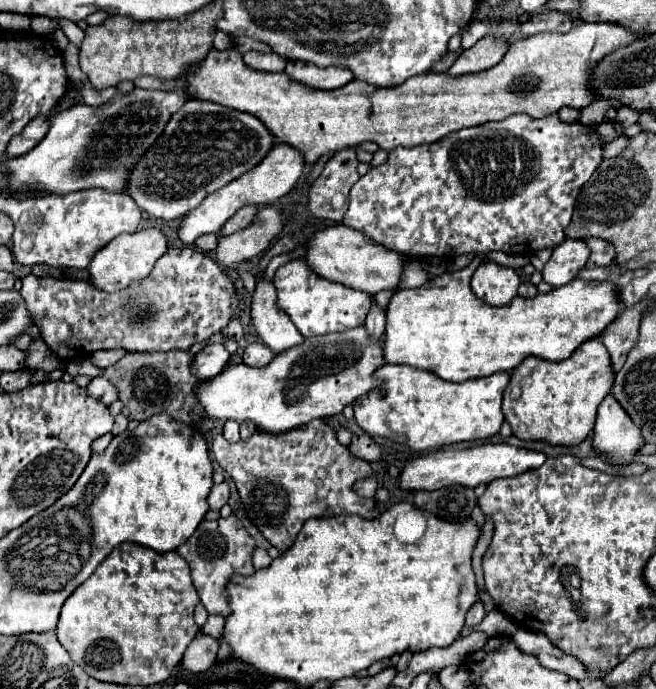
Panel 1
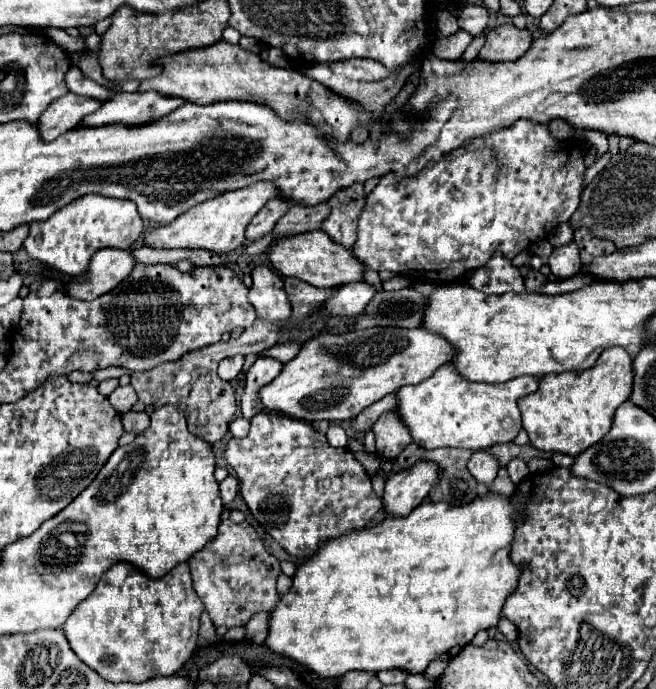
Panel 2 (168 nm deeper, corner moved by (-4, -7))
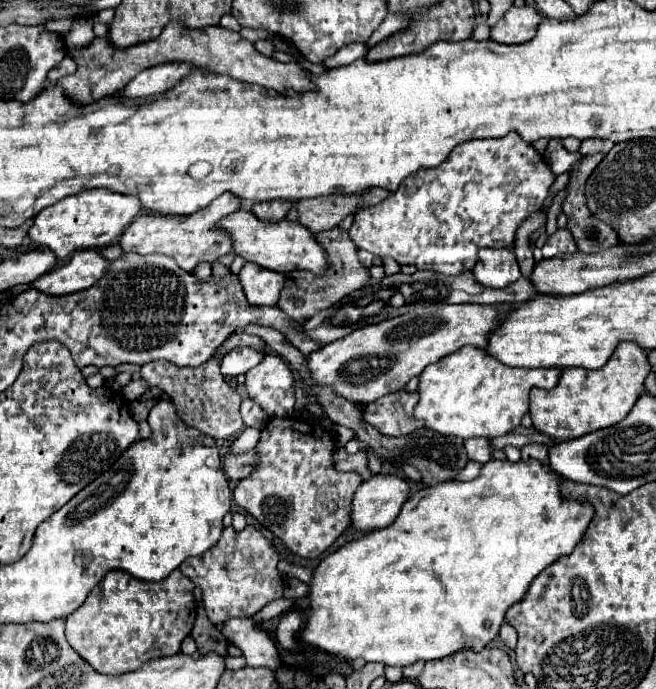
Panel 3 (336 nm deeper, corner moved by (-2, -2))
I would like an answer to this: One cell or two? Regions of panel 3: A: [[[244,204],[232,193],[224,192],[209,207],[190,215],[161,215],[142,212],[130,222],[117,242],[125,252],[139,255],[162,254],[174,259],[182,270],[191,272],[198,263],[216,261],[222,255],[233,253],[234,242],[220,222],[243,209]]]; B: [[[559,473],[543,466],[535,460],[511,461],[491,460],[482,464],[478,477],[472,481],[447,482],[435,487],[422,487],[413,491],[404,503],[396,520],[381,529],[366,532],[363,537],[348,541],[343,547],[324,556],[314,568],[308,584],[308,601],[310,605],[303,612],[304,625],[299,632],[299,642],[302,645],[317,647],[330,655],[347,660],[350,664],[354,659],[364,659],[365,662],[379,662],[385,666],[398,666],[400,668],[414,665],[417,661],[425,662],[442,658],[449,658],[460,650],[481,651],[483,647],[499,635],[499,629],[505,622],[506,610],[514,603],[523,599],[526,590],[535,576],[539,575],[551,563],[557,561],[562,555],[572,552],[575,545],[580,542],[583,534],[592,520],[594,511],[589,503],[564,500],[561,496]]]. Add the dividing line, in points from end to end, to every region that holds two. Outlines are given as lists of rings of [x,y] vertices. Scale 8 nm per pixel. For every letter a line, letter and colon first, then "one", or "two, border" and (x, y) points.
A: one
B: one

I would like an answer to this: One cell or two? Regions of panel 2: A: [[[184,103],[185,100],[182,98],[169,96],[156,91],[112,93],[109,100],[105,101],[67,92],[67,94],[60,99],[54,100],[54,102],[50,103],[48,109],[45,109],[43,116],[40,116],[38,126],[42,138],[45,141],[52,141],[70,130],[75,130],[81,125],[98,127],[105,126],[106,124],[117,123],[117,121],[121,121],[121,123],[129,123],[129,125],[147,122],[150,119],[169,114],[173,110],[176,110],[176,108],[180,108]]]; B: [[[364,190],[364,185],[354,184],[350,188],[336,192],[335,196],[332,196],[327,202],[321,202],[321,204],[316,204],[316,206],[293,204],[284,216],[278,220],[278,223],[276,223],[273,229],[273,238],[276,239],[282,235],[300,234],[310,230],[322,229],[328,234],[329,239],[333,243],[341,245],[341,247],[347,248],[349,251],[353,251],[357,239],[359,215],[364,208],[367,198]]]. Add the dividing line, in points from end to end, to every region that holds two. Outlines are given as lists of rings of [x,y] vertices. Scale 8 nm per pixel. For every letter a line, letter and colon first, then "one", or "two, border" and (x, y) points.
A: two, border (103, 101), (82, 120), (83, 124)
B: two, border (327, 202), (330, 212), (321, 224), (321, 228)

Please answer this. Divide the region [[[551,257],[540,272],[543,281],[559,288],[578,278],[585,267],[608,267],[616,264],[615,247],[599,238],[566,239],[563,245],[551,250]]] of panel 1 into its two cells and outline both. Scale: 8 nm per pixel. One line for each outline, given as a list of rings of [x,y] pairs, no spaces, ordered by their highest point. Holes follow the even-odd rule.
[[[592,237],[585,239],[585,244],[588,244],[591,253],[587,263],[588,269],[616,264],[615,247],[609,241]]]
[[[566,239],[563,245],[551,250],[551,257],[540,272],[543,281],[552,288],[559,288],[578,278],[578,273],[587,267],[590,249],[585,240]]]

